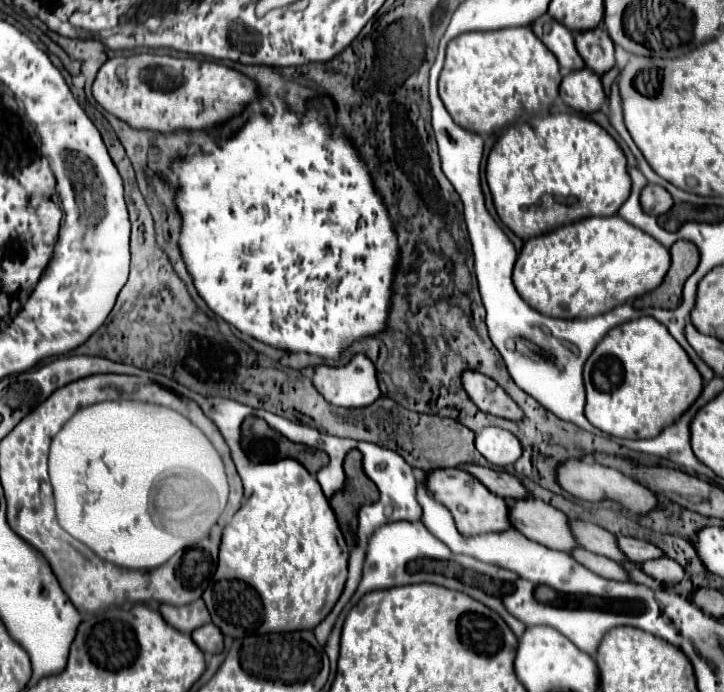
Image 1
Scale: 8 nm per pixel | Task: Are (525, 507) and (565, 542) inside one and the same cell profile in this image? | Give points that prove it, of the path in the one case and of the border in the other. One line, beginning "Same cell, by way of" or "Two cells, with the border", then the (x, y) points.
Same cell, by way of (543, 529)

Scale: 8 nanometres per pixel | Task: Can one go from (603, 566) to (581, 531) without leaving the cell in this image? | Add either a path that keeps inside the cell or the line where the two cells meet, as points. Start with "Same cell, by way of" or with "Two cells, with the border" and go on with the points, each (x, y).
Two cells, with the border (579, 547), (620, 563)

